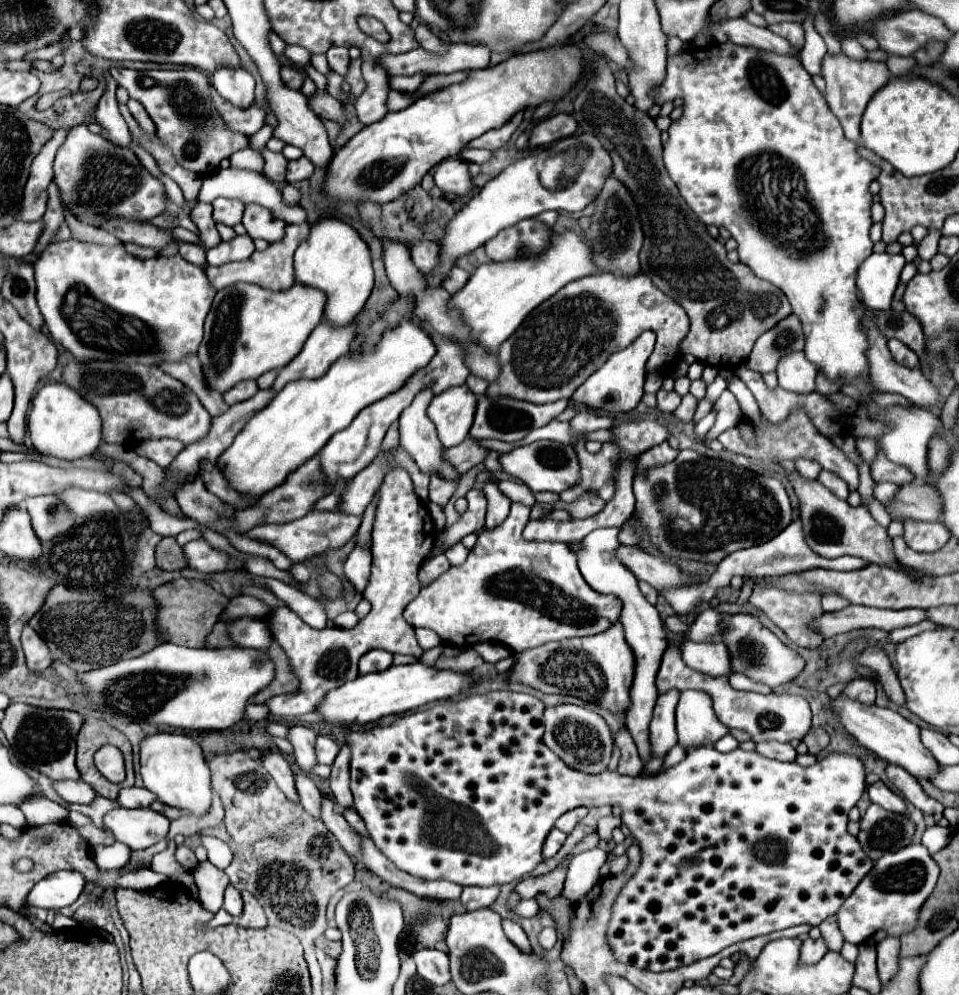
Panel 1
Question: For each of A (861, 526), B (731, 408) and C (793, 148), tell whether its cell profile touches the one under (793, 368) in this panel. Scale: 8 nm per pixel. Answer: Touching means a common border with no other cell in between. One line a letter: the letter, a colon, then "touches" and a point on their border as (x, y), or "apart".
A: apart
B: apart
C: touches (809, 359)

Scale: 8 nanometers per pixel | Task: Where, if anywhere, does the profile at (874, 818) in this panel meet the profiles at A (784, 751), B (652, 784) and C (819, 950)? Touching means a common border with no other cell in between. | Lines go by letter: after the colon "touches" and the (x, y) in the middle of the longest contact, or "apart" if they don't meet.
A: apart
B: touches (863, 849)
C: apart

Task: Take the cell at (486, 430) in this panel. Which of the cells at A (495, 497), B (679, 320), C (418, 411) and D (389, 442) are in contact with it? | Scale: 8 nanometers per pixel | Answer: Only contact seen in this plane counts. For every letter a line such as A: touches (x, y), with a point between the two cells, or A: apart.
A: apart
B: touches (526, 401)
C: apart
D: apart

